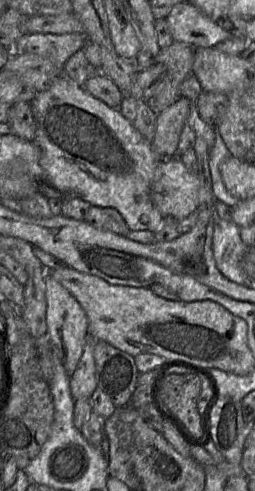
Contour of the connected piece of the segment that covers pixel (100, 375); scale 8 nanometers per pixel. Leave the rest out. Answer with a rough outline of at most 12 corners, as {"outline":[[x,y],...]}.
{"outline":[[97,341],[98,387],[130,406],[140,374],[134,357]]}

